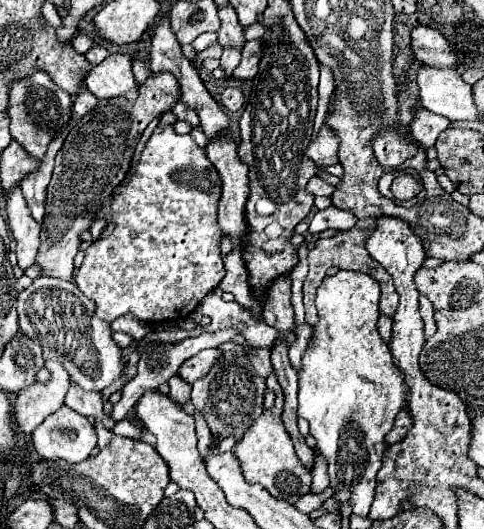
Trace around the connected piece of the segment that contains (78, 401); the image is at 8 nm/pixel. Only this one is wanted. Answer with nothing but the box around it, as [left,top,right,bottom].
[64,385,116,431]

